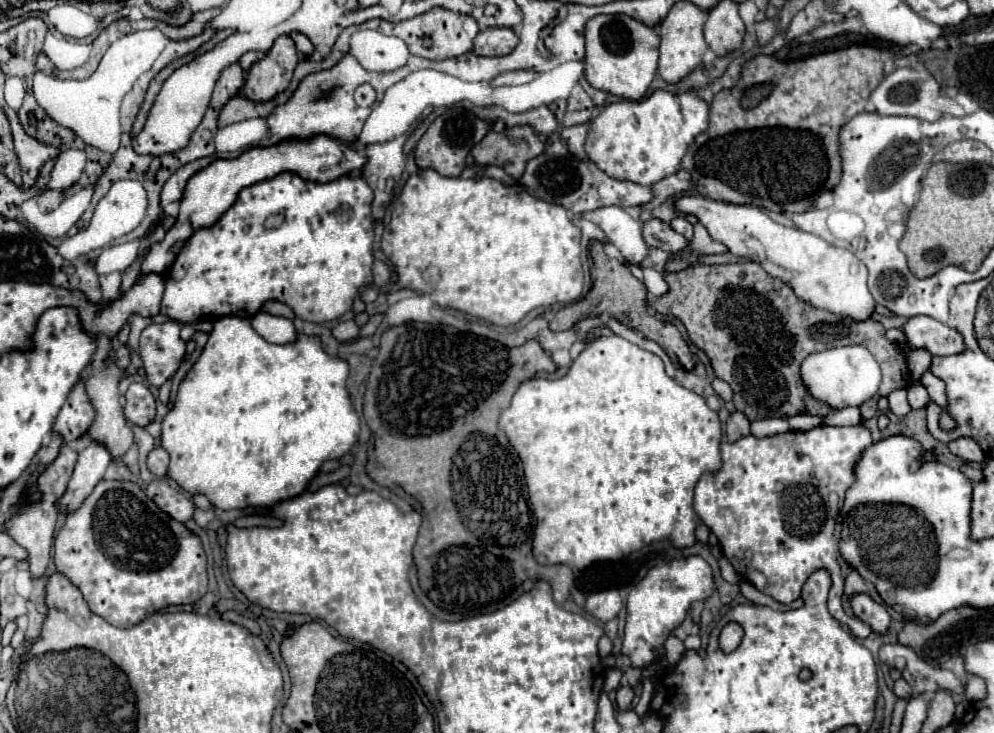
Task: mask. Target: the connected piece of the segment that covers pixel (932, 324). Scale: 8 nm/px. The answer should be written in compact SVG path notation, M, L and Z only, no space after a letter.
M928 316L908 318L904 324L904 336L910 348L924 348L932 356L950 356L964 350L962 336L954 328Z

